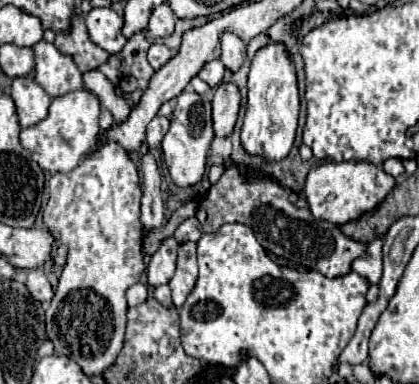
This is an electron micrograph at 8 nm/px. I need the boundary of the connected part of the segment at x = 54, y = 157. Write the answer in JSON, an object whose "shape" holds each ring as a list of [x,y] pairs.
{"shape":[[[69,92],[65,96],[59,96],[49,106],[49,116],[31,126],[21,130],[21,144],[27,148],[33,156],[33,160],[49,172],[71,172],[87,154],[87,150],[93,150],[99,136],[99,100],[91,92]]]}

